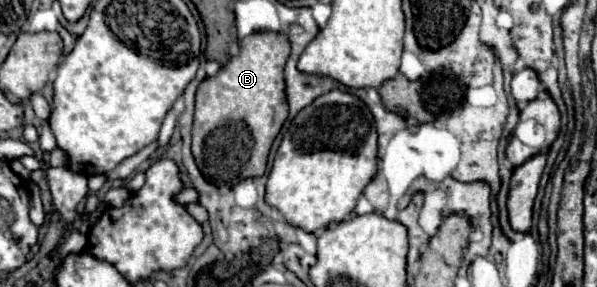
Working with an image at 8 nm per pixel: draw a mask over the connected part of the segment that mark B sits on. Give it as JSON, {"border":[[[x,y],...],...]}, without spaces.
{"border":[[[254,33],[240,41],[238,57],[220,69],[212,79],[204,79],[196,91],[194,127],[192,127],[192,155],[204,179],[216,187],[234,187],[248,177],[260,177],[266,171],[270,147],[280,133],[286,117],[288,103],[284,97],[284,65],[290,55],[290,41],[280,33]]]}

